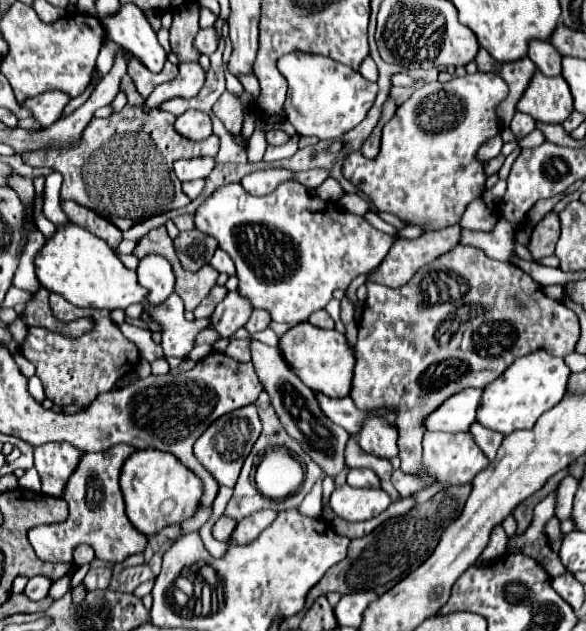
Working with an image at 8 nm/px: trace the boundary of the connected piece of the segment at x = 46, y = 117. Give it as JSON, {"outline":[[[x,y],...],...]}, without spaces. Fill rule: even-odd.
{"outline":[[[47,91],[47,93],[35,95],[31,99],[25,99],[21,103],[21,107],[31,109],[33,117],[39,121],[41,127],[49,127],[49,125],[53,125],[59,119],[59,115],[61,115],[61,111],[63,111],[63,107],[67,103],[69,103],[69,97],[65,93]]]}

